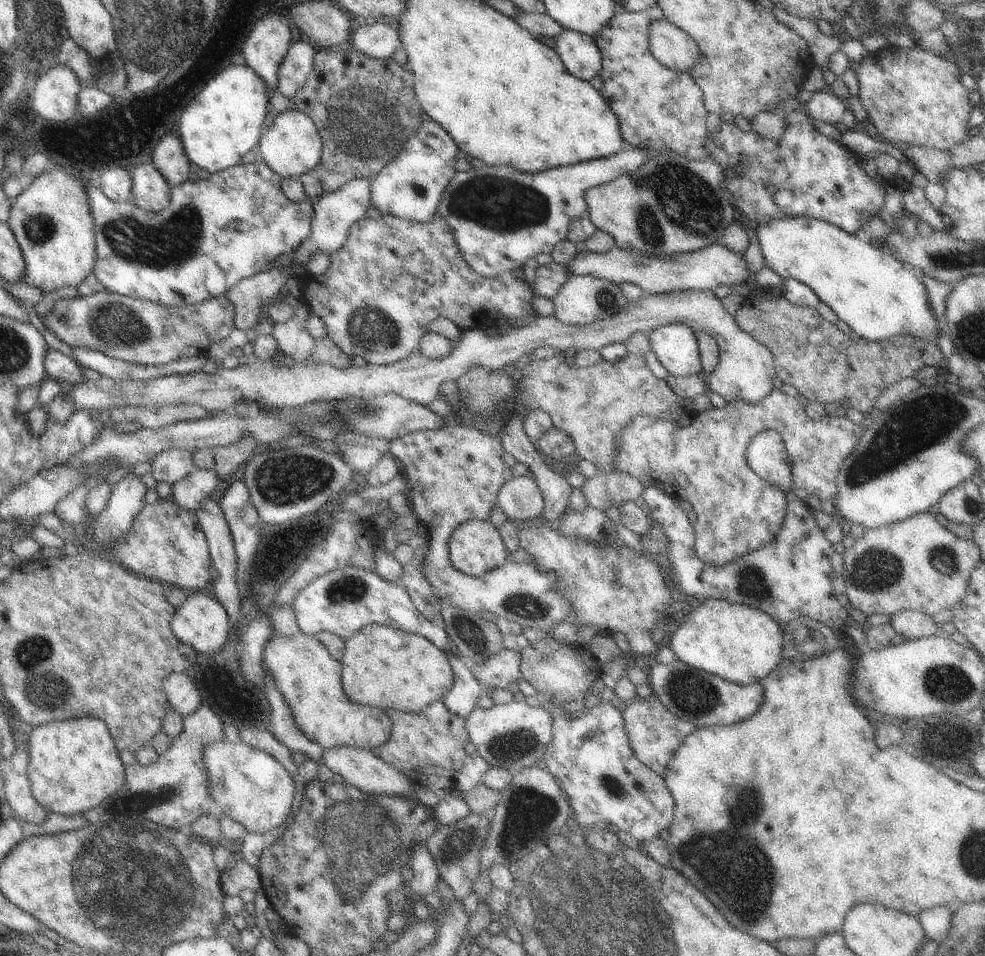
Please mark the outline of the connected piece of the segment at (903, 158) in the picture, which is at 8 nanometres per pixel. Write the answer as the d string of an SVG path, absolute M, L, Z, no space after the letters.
M847 131L843 133L842 140L840 141L844 146L852 150L860 157L864 157L869 151L881 151L885 154L894 156L899 163L908 163L912 161L903 151L902 147L894 146L887 141L879 141L864 134L862 131L854 132Z

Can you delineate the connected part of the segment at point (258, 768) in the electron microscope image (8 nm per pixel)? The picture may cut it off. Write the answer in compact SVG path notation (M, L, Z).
M218 740L204 748L204 764L210 776L210 796L216 801L219 812L242 824L248 832L267 835L276 828L283 829L289 822L294 804L295 780L269 752L244 742Z

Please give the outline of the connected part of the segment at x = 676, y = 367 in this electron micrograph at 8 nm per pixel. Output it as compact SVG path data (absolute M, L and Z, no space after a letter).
M670 323L648 333L651 350L674 376L703 375L697 332L685 324Z

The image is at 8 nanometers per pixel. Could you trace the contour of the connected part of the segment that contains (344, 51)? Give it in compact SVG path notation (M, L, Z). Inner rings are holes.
M350 45L330 52L316 49L312 74L293 102L310 115L321 134L323 151L315 170L324 193L352 179L378 176L427 119L416 100L414 76L408 67L392 57L370 58Z

